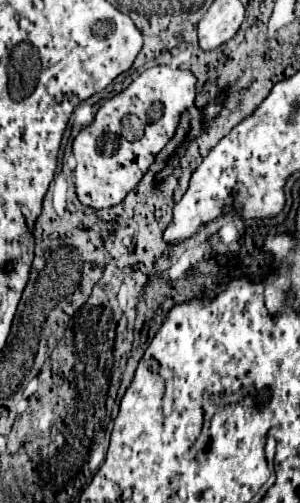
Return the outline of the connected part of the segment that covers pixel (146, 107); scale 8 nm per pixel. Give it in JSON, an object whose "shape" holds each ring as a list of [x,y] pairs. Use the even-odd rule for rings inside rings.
{"shape":[[[156,65],[136,77],[124,91],[108,99],[94,123],[84,127],[74,143],[74,185],[82,205],[106,209],[118,205],[136,187],[160,149],[172,139],[180,113],[194,103],[196,77],[192,71]]]}

